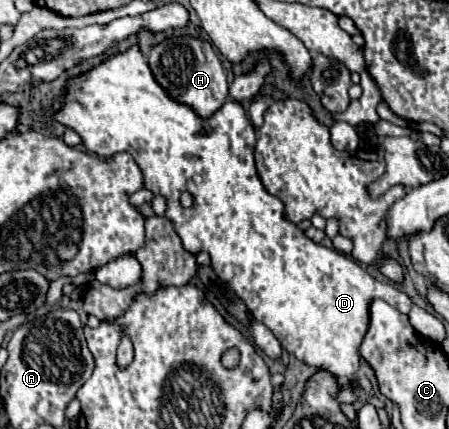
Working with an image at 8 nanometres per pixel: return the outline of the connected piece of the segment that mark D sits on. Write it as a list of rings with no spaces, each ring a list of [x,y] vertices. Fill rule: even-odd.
[[[138,46],[106,60],[84,76],[72,78],[66,88],[66,106],[56,114],[56,120],[76,130],[82,136],[84,146],[102,158],[110,158],[110,152],[132,154],[144,174],[144,188],[168,200],[166,218],[174,224],[184,248],[192,254],[208,252],[216,276],[230,288],[230,292],[246,302],[252,316],[268,326],[278,342],[298,360],[324,368],[338,378],[352,376],[360,368],[360,344],[370,324],[372,300],[382,298],[398,308],[398,312],[410,312],[412,300],[404,290],[372,278],[358,266],[358,262],[312,242],[292,222],[284,220],[284,204],[266,192],[256,172],[256,130],[246,118],[240,102],[228,100],[212,118],[202,120],[192,108],[174,102],[158,86]],[[182,192],[194,196],[192,208],[180,206]]]

